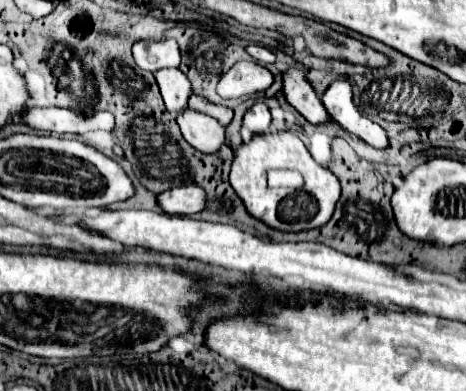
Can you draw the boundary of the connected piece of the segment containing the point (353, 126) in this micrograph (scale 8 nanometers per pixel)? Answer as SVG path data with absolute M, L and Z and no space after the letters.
M333 80L327 90L323 92L323 106L327 108L333 122L337 122L341 128L351 132L353 136L361 138L363 142L371 144L373 148L387 148L387 132L363 116L353 102L353 88L347 80Z

